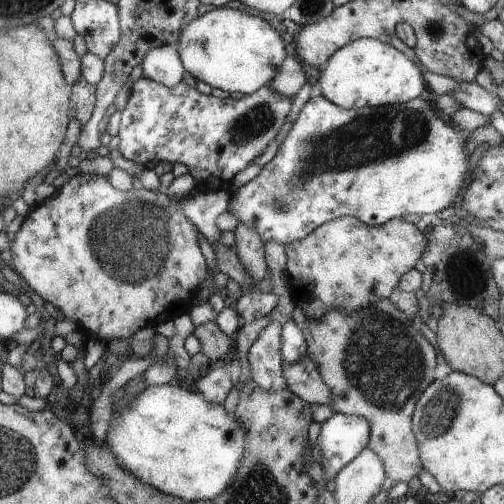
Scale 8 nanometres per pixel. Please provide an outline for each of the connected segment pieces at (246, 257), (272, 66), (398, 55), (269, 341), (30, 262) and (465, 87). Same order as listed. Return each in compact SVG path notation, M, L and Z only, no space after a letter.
M239 222L234 230L237 239L237 256L247 274L256 282L266 276L265 242L250 226Z
M214 7L203 9L200 15L182 30L180 41L174 45L183 68L195 79L201 80L210 87L223 91L240 92L243 95L253 94L265 85L274 81L276 74L284 65L288 55L284 38L256 10L233 10L232 8Z
M371 37L360 38L340 48L322 68L317 82L320 83L322 95L334 105L344 109L398 105L430 94L428 83L422 76L422 70L414 60L410 60L390 43Z
M270 322L248 352L252 371L252 381L262 390L282 391L287 388L281 356L281 329L283 326Z
M78 173L72 178L65 178L65 183L57 189L55 195L46 198L41 204L36 203L25 217L18 220L16 238L11 243L9 251L9 266L14 272L18 272L23 288L29 291L37 301L50 302L64 314L67 320L76 323L79 330L86 328L91 337L104 343L134 337L144 328L155 327L163 322L174 320L183 313L189 313L194 292L198 290L198 284L206 278L208 268L198 246L198 232L194 230L192 220L184 212L183 198L172 202L162 191L154 193L145 189L131 189L123 192L113 188L106 177L98 174L94 176L90 173Z
M475 81L464 83L456 92L449 93L458 98L462 107L490 117L500 111L501 99L494 92L486 92Z

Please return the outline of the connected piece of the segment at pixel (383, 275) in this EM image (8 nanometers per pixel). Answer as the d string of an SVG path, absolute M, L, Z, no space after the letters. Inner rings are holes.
M339 217L315 229L309 237L287 245L286 282L295 306L302 308L308 319L320 319L331 309L350 313L389 299L398 290L402 276L415 269L428 245L425 232L420 232L413 223L405 222L401 217L374 227L368 227L355 217Z

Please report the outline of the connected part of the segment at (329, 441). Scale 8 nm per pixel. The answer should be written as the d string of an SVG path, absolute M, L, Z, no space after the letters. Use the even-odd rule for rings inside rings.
M333 413L330 419L322 424L318 439L318 448L322 457L321 466L324 467L325 481L334 479L340 470L345 469L355 457L358 457L362 450L368 448L370 442L370 423L357 415Z

